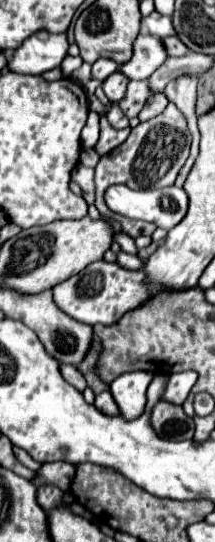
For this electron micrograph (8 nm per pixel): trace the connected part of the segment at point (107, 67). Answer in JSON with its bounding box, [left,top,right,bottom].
[93,59,119,81]

